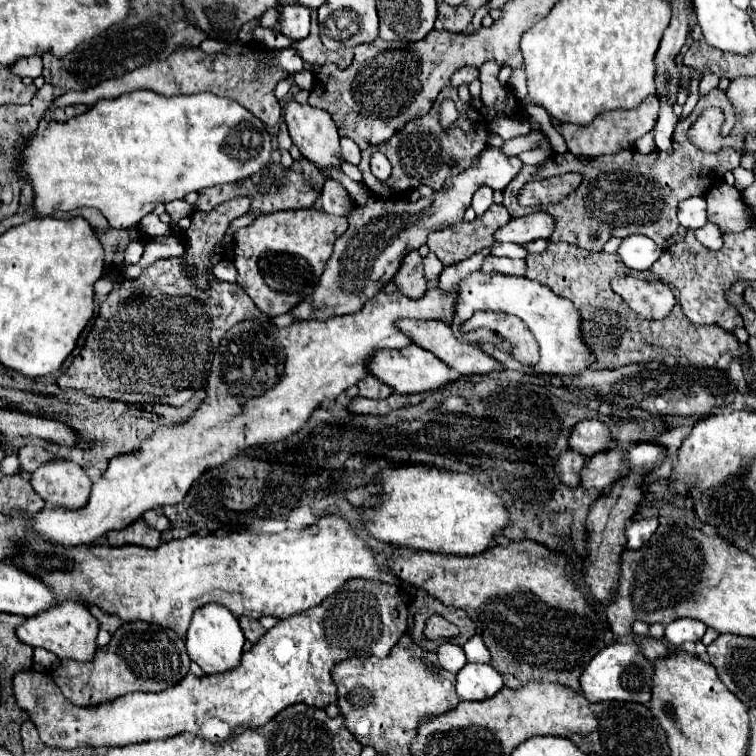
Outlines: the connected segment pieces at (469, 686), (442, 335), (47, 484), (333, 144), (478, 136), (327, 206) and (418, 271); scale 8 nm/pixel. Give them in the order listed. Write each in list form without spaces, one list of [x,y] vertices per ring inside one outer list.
[[[467,663],[457,673],[455,687],[463,701],[483,701],[493,697],[503,687],[503,679],[491,665]]]
[[[401,319],[397,321],[397,327],[407,333],[407,337],[413,337],[413,345],[419,345],[421,349],[431,351],[435,357],[439,357],[441,361],[445,361],[445,365],[449,365],[451,369],[459,371],[459,373],[491,373],[491,371],[501,371],[503,365],[499,361],[495,361],[493,357],[489,357],[487,353],[483,353],[479,347],[469,345],[469,343],[461,343],[455,339],[455,335],[451,333],[451,327],[443,321],[417,321],[417,319]]]
[[[53,461],[41,465],[31,475],[31,485],[47,505],[81,509],[81,505],[89,501],[91,481],[83,467],[73,461]]]
[[[291,101],[285,107],[285,121],[289,125],[289,135],[293,139],[293,145],[301,151],[301,155],[307,161],[311,161],[317,169],[331,169],[331,167],[339,169],[339,165],[345,159],[341,155],[337,127],[335,127],[335,123],[333,123],[333,119],[329,117],[327,111],[315,109],[315,107],[309,107],[309,105],[299,105],[299,103]]]
[[[445,87],[441,91],[441,95],[437,97],[435,103],[441,103],[445,97],[451,97],[457,105],[457,111],[459,111],[459,119],[453,123],[453,127],[449,129],[441,129],[437,125],[437,105],[433,107],[433,111],[425,117],[419,117],[415,121],[409,121],[401,131],[397,131],[389,141],[377,145],[377,147],[371,147],[371,151],[381,151],[387,155],[387,159],[391,161],[393,165],[393,175],[389,177],[389,183],[385,181],[387,185],[387,191],[383,191],[383,183],[379,179],[373,177],[371,169],[369,169],[369,157],[367,153],[363,151],[363,159],[359,163],[359,171],[363,173],[363,183],[367,185],[367,189],[377,195],[377,197],[397,197],[397,195],[403,195],[407,191],[413,191],[415,187],[419,185],[429,185],[433,187],[435,191],[439,191],[445,181],[449,177],[455,177],[459,173],[457,167],[449,167],[447,161],[453,157],[455,161],[461,161],[463,159],[463,153],[481,153],[485,147],[487,147],[487,127],[485,127],[485,121],[483,117],[471,107],[471,105],[465,105],[459,101],[457,97],[457,89],[453,87]]]
[[[327,179],[320,195],[322,209],[326,213],[336,216],[346,216],[352,209],[352,202],[342,185],[333,180]]]
[[[411,251],[403,259],[397,275],[393,277],[393,283],[401,289],[405,297],[411,297],[411,299],[419,299],[425,293],[427,281],[423,277],[423,259],[417,251]]]

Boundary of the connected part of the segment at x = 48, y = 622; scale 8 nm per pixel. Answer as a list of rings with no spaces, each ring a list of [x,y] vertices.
[[[63,601],[61,605],[57,605],[57,609],[49,609],[49,613],[39,613],[37,617],[31,617],[21,627],[17,627],[17,637],[23,643],[31,647],[43,647],[61,659],[75,661],[91,661],[95,657],[97,633],[99,621],[79,601]]]

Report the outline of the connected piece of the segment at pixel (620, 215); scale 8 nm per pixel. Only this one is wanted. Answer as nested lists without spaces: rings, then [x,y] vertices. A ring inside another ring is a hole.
[[[713,89],[711,93],[699,99],[697,107],[687,119],[677,123],[671,155],[663,151],[653,151],[649,155],[643,155],[643,153],[633,153],[629,149],[615,155],[595,157],[591,163],[585,165],[573,153],[553,153],[543,165],[521,167],[521,173],[517,173],[517,177],[513,177],[513,181],[503,191],[503,197],[505,197],[503,205],[511,217],[527,215],[529,211],[537,209],[537,207],[523,207],[517,203],[519,189],[527,181],[547,179],[547,177],[553,177],[555,173],[577,171],[583,175],[581,187],[573,191],[571,195],[567,195],[565,199],[561,199],[557,205],[547,205],[547,213],[555,217],[555,231],[551,235],[551,241],[567,241],[587,251],[601,251],[611,237],[629,237],[639,233],[653,239],[661,249],[669,249],[673,243],[685,239],[685,233],[687,233],[687,229],[677,219],[677,203],[693,195],[705,195],[711,189],[713,177],[717,171],[723,173],[723,169],[729,169],[729,167],[733,171],[735,167],[739,167],[739,161],[741,161],[741,153],[737,153],[731,147],[723,147],[717,153],[709,153],[709,151],[699,151],[689,141],[687,131],[693,127],[699,115],[709,107],[717,107],[723,111],[725,121],[721,127],[721,135],[729,135],[735,125],[733,107],[723,91]],[[597,231],[599,231],[599,237],[591,239],[591,235]]]

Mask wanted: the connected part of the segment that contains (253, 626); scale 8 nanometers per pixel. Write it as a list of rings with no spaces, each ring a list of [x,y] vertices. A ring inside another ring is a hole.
[[[245,617],[245,619],[239,619],[239,625],[241,625],[241,631],[243,631],[245,639],[251,641],[251,643],[257,643],[257,639],[261,635],[265,635],[265,627],[257,619],[247,619]]]

